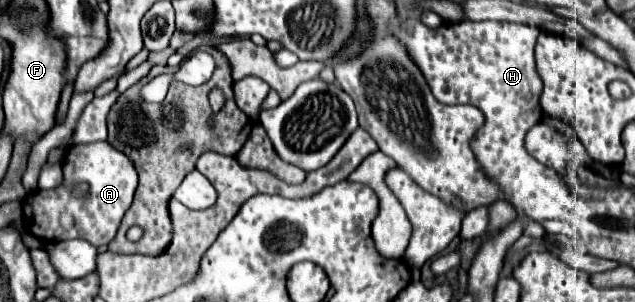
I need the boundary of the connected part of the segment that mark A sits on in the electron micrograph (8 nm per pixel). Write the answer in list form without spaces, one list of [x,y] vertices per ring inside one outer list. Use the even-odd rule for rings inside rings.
[[[109,142],[75,144],[65,154],[63,174],[65,174],[65,180],[61,186],[53,190],[37,190],[25,198],[23,214],[25,214],[27,230],[35,238],[41,238],[41,240],[45,238],[47,242],[83,238],[93,246],[109,244],[115,238],[119,224],[125,212],[129,210],[135,188],[137,188],[137,170],[133,162],[123,152],[115,150]],[[75,182],[85,182],[89,186],[87,196],[79,198],[71,192]],[[65,214],[73,218],[71,228],[65,228],[61,224],[61,218]]]

